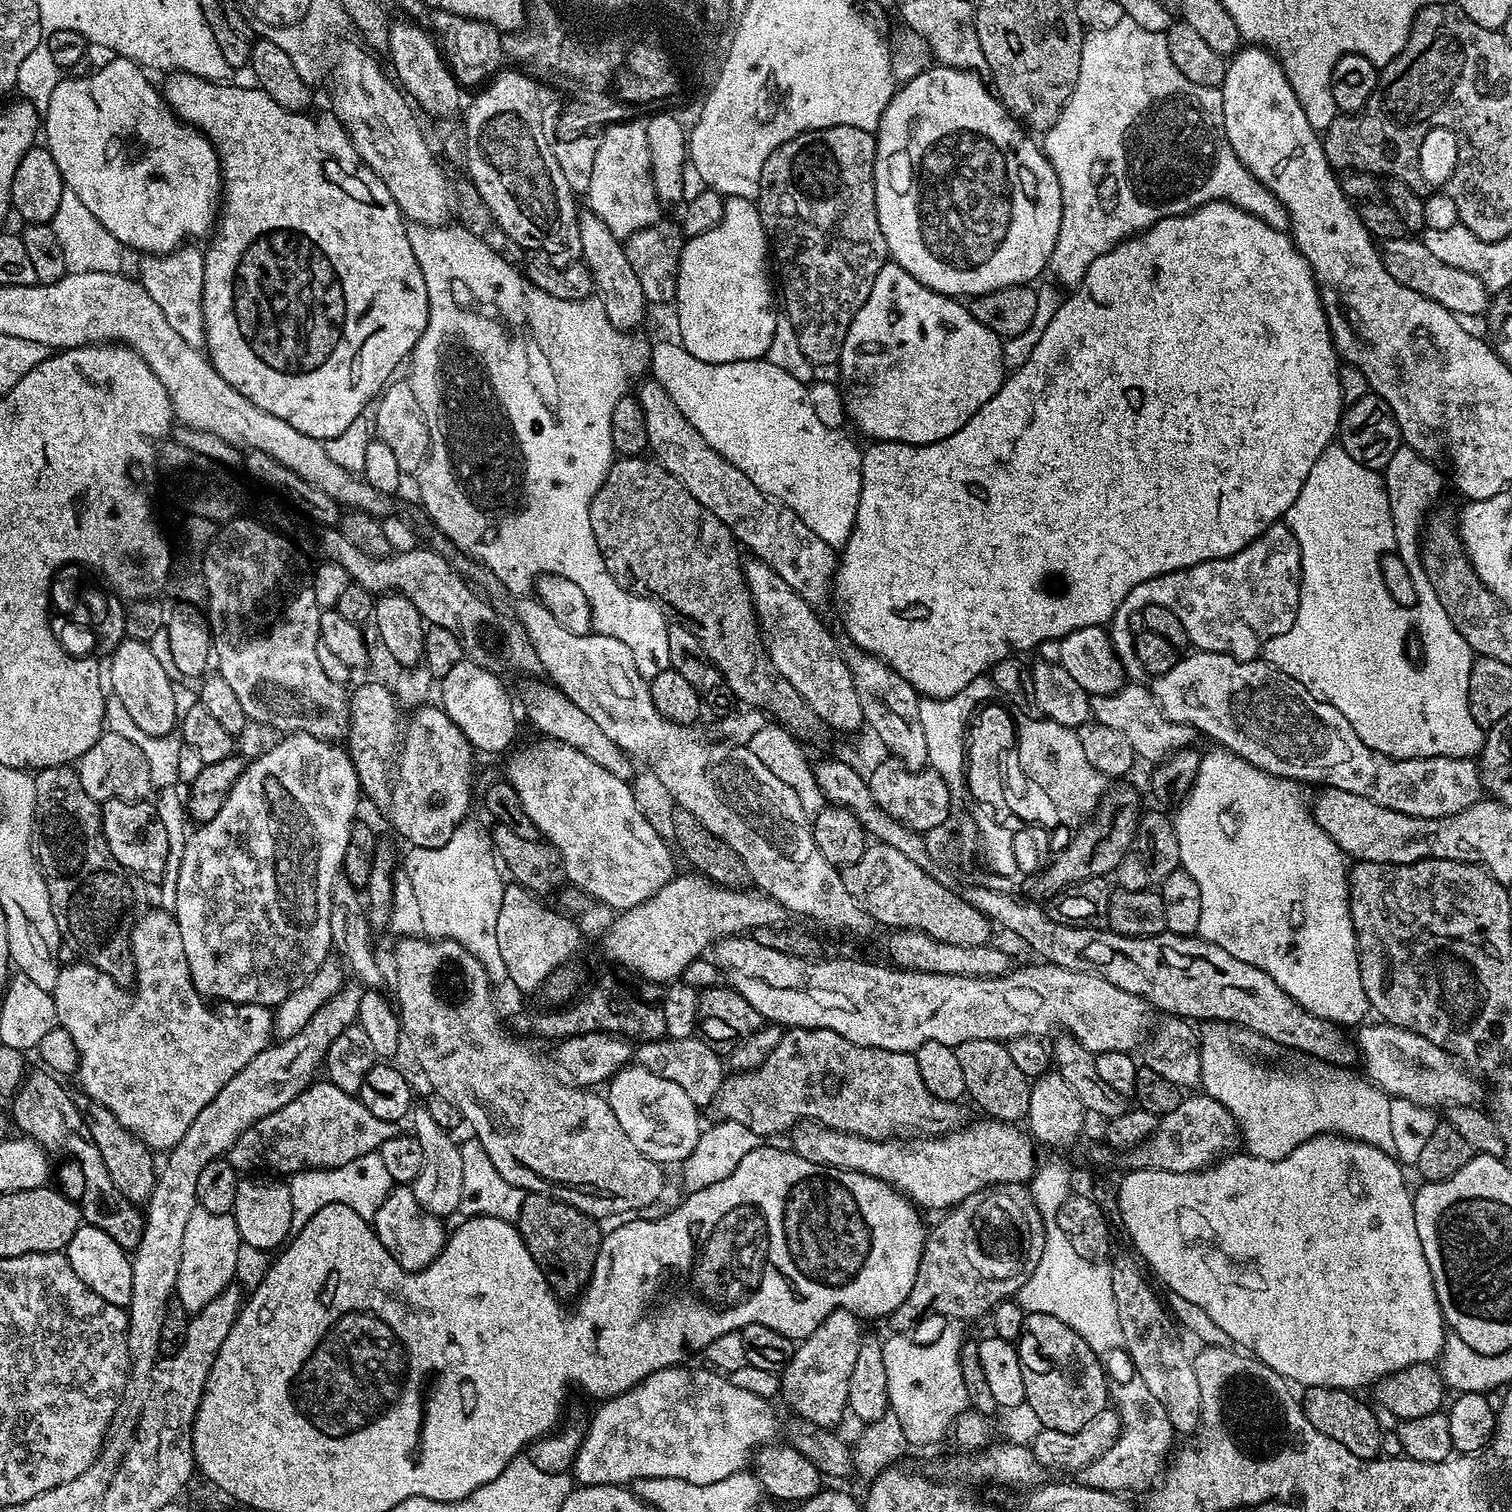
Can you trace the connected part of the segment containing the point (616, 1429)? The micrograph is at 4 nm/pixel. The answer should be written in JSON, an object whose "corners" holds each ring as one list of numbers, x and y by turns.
{"corners":[[677,1366,675,1368,663,1368,657,1372,651,1372,642,1383,636,1384,628,1392,623,1392,621,1396,613,1396,599,1405,600,1409,592,1416,592,1421,586,1425,583,1433,583,1440,577,1452,576,1460,573,1462,570,1472,577,1485,586,1484,618,1484,621,1486,631,1485,637,1480,646,1478,682,1478,686,1482,695,1484,709,1484,710,1482,722,1482,722,1478,730,1478,730,1474,743,1472,753,1463,756,1449,773,1443,776,1436,776,1412,772,1409,772,1404,768,1400,763,1400,756,1392,751,1392,748,1388,743,1388,740,1384,735,1384,735,1379,721,1374,716,1370,704,1368,688,1368,689,1366]]}

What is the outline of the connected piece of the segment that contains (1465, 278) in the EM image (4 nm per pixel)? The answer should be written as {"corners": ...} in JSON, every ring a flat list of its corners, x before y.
{"corners":[[1423,239,1385,240,1382,244,1382,255,1386,270,1390,270,1390,278,1394,278,1402,286,1406,286,1426,298,1437,300,1443,308,1456,313,1457,317,1480,316,1487,310,1490,293,1486,286,1472,274,1439,261,1426,248]]}

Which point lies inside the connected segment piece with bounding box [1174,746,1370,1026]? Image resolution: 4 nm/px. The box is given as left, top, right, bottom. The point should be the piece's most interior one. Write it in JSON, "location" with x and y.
{"location":[1274,885]}

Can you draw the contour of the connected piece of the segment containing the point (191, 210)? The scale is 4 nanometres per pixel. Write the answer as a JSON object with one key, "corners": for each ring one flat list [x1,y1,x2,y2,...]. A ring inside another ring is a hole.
{"corners":[[116,56,89,76,58,81,48,96,48,109,42,112,42,136,58,162,65,189,82,198,86,210,120,245,139,254,163,254,181,247,187,236,207,237,213,231,222,203,222,181,215,146,199,128,181,121,147,75,133,60]]}

